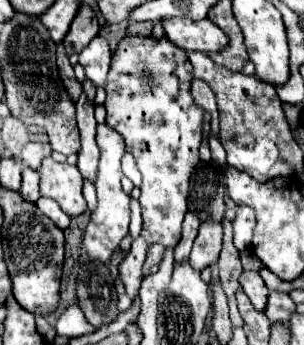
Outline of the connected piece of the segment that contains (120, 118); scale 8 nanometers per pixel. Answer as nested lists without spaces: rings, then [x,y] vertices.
[[[124,38],[118,44],[116,54],[112,56],[112,66],[108,72],[108,84],[106,84],[106,124],[122,134],[126,142],[126,150],[132,152],[132,156],[138,162],[138,168],[142,172],[142,194],[140,194],[140,206],[142,206],[142,234],[132,242],[132,248],[128,256],[120,262],[120,276],[124,282],[126,292],[130,298],[136,298],[140,280],[142,280],[142,266],[146,260],[146,252],[152,244],[162,244],[166,248],[174,248],[180,240],[180,226],[188,212],[186,196],[190,186],[192,170],[196,168],[198,160],[198,148],[202,140],[202,114],[204,110],[192,100],[190,96],[190,64],[186,64],[186,52],[178,48],[176,44],[170,44],[170,40],[154,40],[154,38]]]

